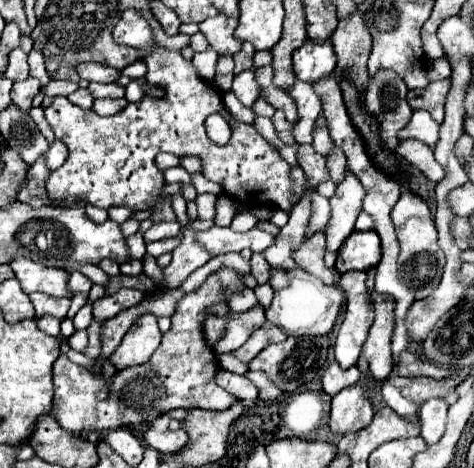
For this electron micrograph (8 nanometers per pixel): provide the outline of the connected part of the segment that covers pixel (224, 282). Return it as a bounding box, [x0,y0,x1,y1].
[53,267,245,433]

